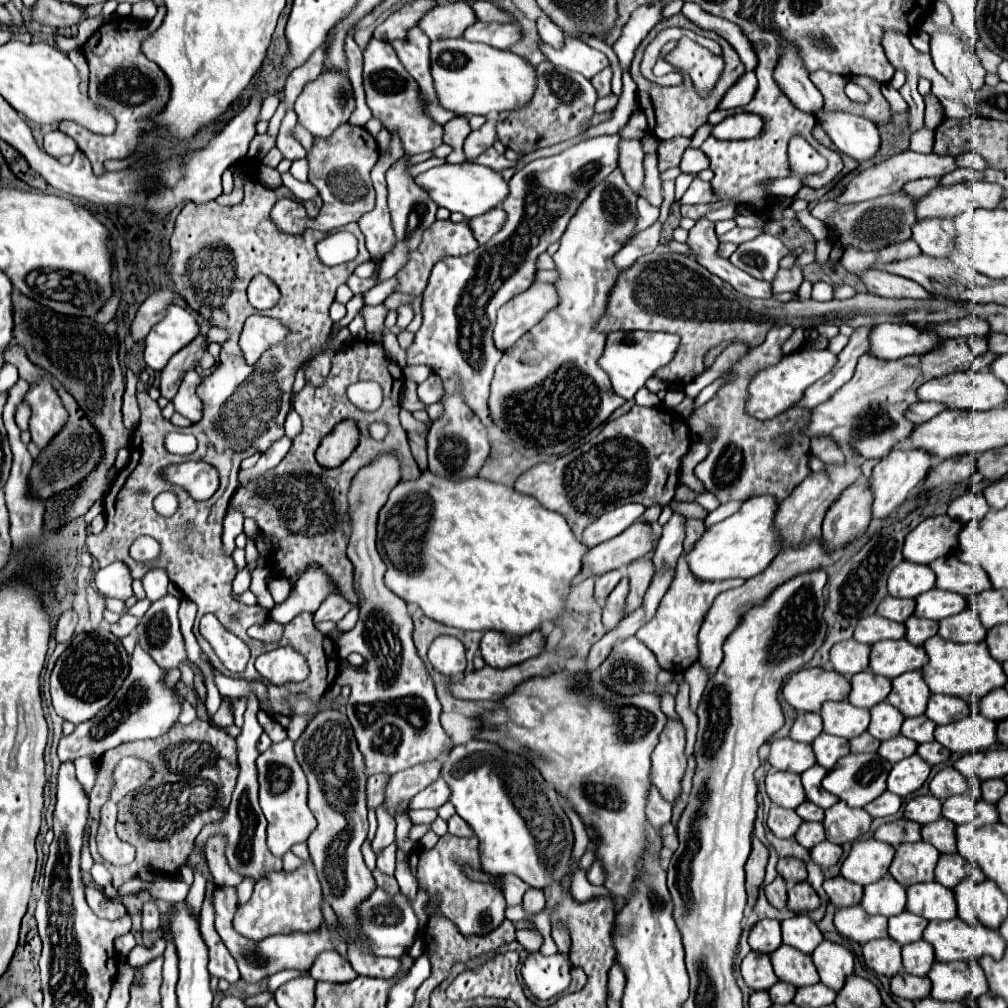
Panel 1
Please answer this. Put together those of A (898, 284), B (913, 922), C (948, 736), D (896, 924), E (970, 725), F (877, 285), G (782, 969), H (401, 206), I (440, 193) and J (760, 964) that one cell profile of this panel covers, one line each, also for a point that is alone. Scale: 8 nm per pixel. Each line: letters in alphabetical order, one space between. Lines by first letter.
A F
B D
C E
G
H
I
J

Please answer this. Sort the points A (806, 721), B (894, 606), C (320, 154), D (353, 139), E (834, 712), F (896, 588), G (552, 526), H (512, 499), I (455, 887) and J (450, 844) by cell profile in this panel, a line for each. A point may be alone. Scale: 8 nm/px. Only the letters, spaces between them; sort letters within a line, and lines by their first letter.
A
B
C D
E
F
G H
I J

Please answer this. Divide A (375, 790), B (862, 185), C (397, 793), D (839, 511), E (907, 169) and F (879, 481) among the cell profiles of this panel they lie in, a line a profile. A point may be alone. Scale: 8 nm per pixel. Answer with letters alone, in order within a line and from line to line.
A
B E
C
D
F

